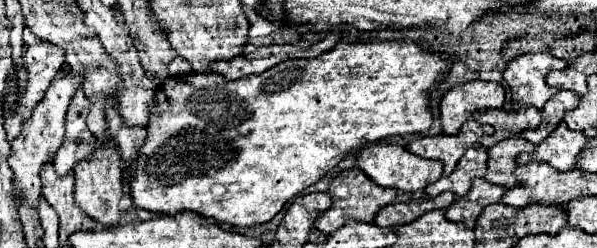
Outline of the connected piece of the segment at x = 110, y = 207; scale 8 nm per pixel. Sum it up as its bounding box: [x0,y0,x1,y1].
[74,136,124,228]

